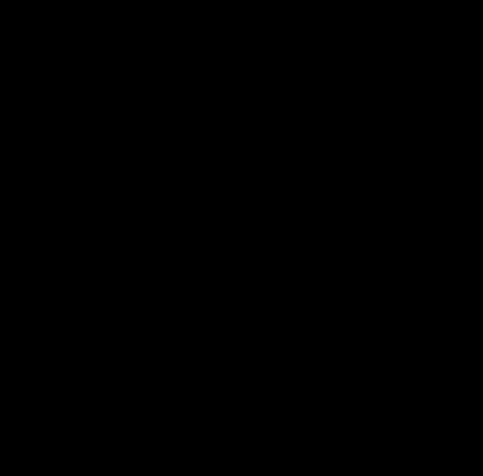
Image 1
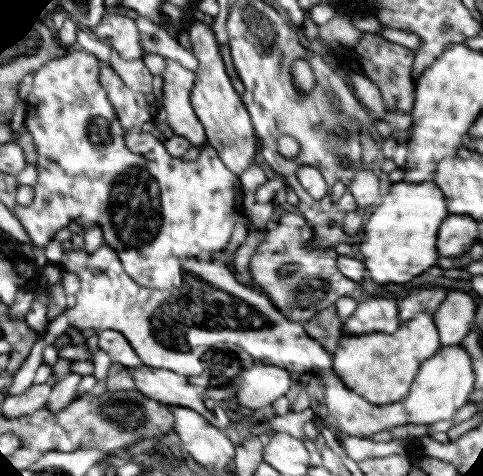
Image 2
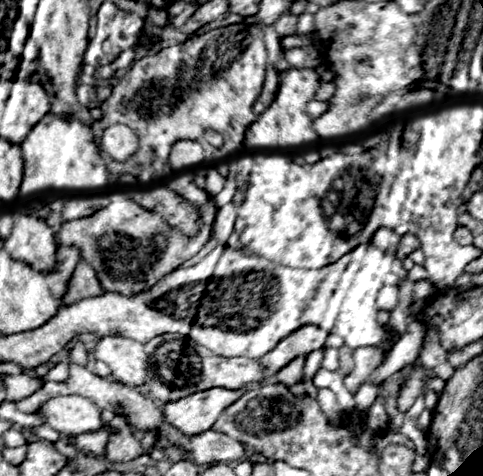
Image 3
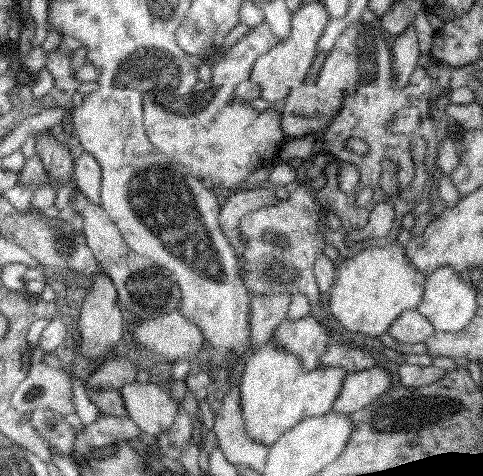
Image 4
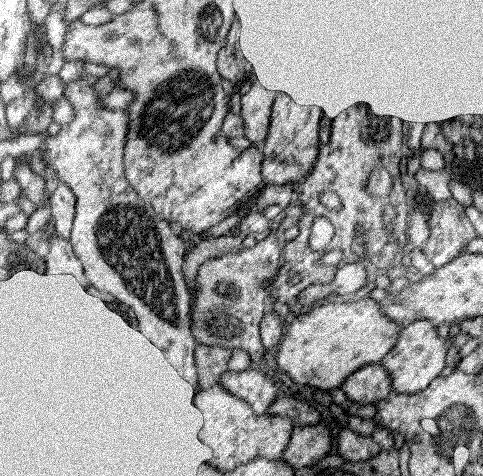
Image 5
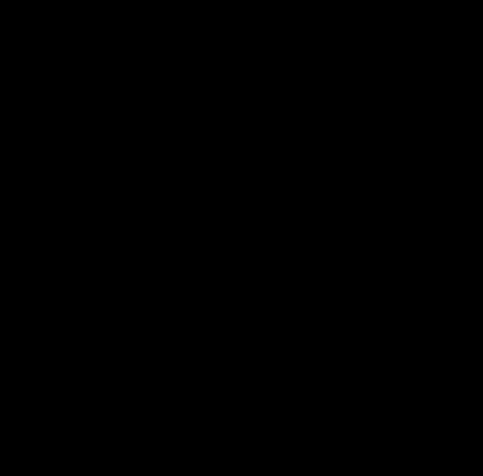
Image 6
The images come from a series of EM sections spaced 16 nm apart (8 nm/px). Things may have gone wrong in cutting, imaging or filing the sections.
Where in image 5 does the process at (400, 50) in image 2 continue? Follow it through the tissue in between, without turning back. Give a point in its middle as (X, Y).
(452, 230)

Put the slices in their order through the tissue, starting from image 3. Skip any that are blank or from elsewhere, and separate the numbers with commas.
3, 2, 5, 4

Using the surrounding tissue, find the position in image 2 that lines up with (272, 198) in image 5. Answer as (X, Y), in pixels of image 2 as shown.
(252, 183)

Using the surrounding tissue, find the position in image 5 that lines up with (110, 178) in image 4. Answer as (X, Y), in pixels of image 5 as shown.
(83, 212)

